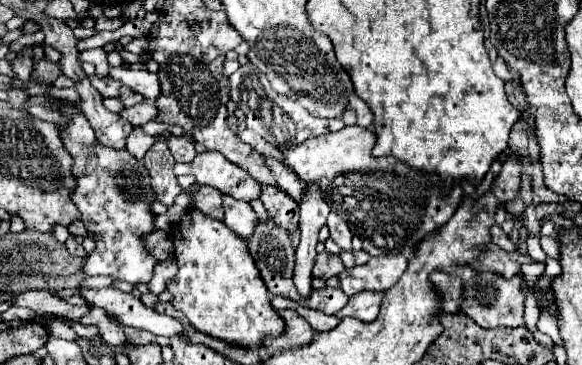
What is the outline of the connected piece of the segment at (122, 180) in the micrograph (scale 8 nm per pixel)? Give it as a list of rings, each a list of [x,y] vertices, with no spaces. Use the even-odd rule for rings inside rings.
[[[50,97],[44,103],[50,109],[56,109],[62,117],[66,117],[66,125],[60,129],[60,139],[64,149],[72,155],[72,177],[76,181],[70,199],[80,211],[80,221],[86,225],[86,231],[94,235],[94,251],[86,255],[84,275],[110,275],[114,279],[128,281],[132,285],[150,283],[154,275],[154,267],[158,259],[146,247],[144,235],[154,233],[154,219],[150,205],[156,201],[154,189],[150,187],[150,175],[146,175],[146,167],[134,155],[126,151],[114,151],[112,147],[102,147],[98,143],[94,129],[90,127],[82,109],[76,107],[74,113],[64,113],[62,105],[74,105],[70,101]]]

